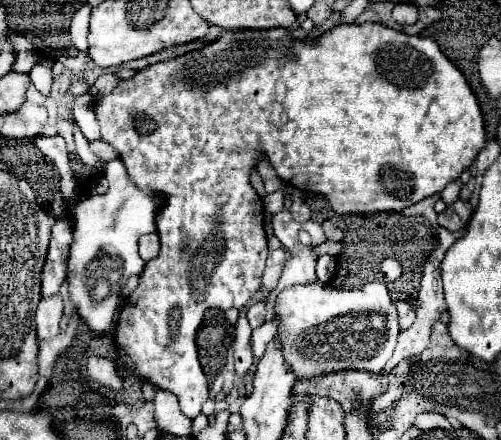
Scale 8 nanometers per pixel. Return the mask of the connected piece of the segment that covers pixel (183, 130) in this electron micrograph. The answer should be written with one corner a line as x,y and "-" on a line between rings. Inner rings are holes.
351,23
351,25
339,25
331,31
323,33
315,41
293,41
287,33
287,29
269,29
269,31
223,31
223,37
215,43
205,45
199,51
185,53
183,57
175,57
157,65
151,65
143,71
139,71
133,79
121,81
107,97
103,97
97,107
95,115
101,127
101,135
107,143
111,143
117,151
121,161
127,167
129,177
151,195
165,197
165,205
157,213
157,233
161,237
161,251
155,259
145,263
145,269
139,277
137,289
127,297
127,307
123,305
119,325
117,325
117,359
123,367
127,367
131,373
143,377
145,381
153,383
159,389
171,391
181,405
181,411
195,419
201,413
201,405
205,403
207,395
207,378
199,361
198,347
196,345
197,325
201,325
203,313
211,307
217,307
221,311
227,311
231,307
241,309
261,287
261,275
265,269
267,259
267,237
263,231
263,215
261,215
261,199
257,197
255,189
249,183
249,175
255,169
257,155
265,153
275,167
277,175
301,189
301,191
315,191
323,193
327,201
331,203
335,213
377,213
377,211
401,211
409,205
419,203
425,197
437,195
445,189
447,183
459,179
459,175
471,167
477,153
485,147
485,123
479,109
479,103
475,99
475,93
467,85
467,79
463,73
441,53
439,45
429,37
419,35
407,35
403,31
377,25
377,23
-
135,115
153,119
157,123
157,129
151,134
139,135
135,131

